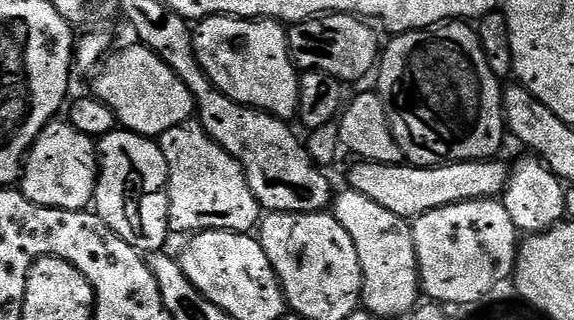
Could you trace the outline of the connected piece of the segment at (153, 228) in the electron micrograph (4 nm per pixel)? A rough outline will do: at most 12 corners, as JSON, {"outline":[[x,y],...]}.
{"outline":[[115,128],[97,142],[93,208],[149,255],[170,227],[157,140]]}

